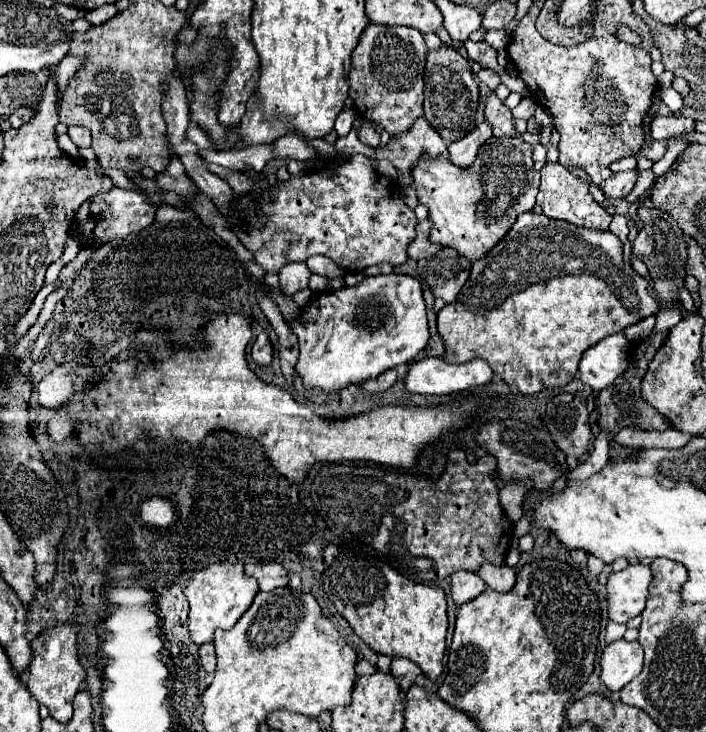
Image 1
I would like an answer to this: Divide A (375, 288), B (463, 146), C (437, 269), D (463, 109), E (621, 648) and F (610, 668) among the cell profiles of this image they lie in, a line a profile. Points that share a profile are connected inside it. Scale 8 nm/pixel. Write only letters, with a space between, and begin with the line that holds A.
A
B
C
D
E F

